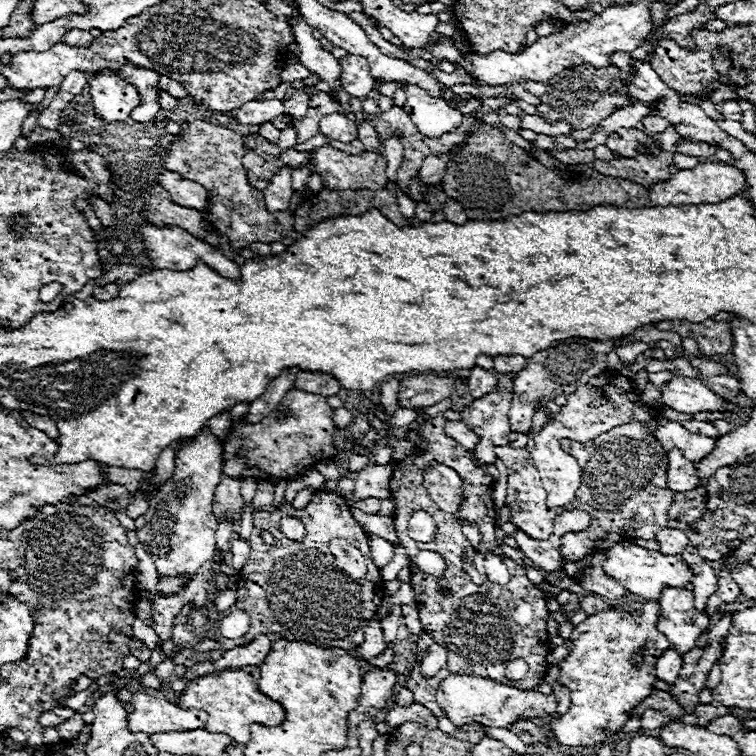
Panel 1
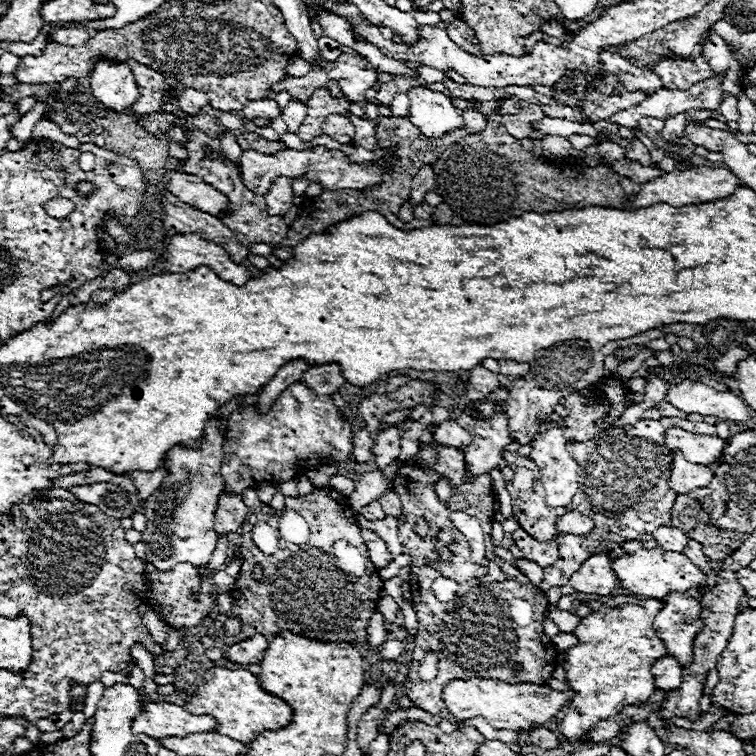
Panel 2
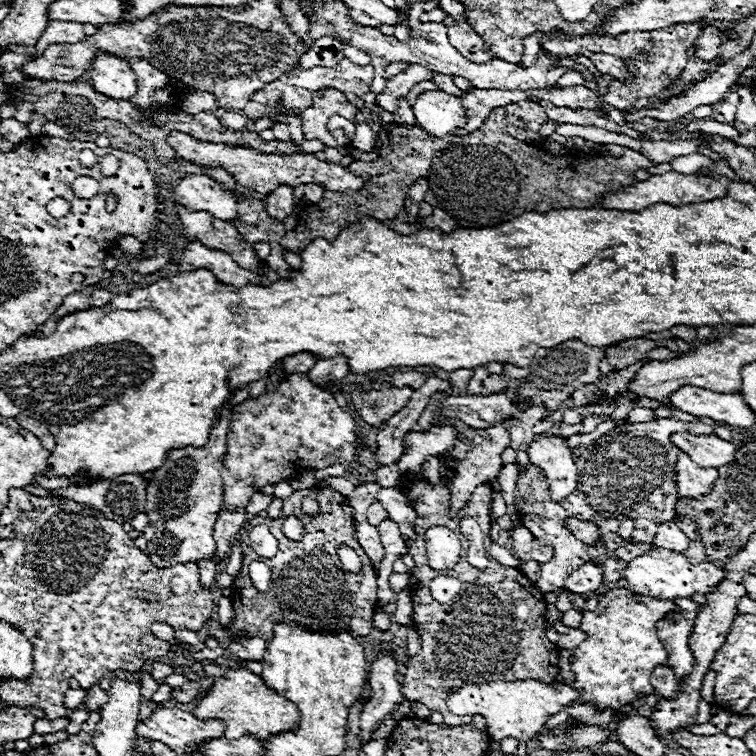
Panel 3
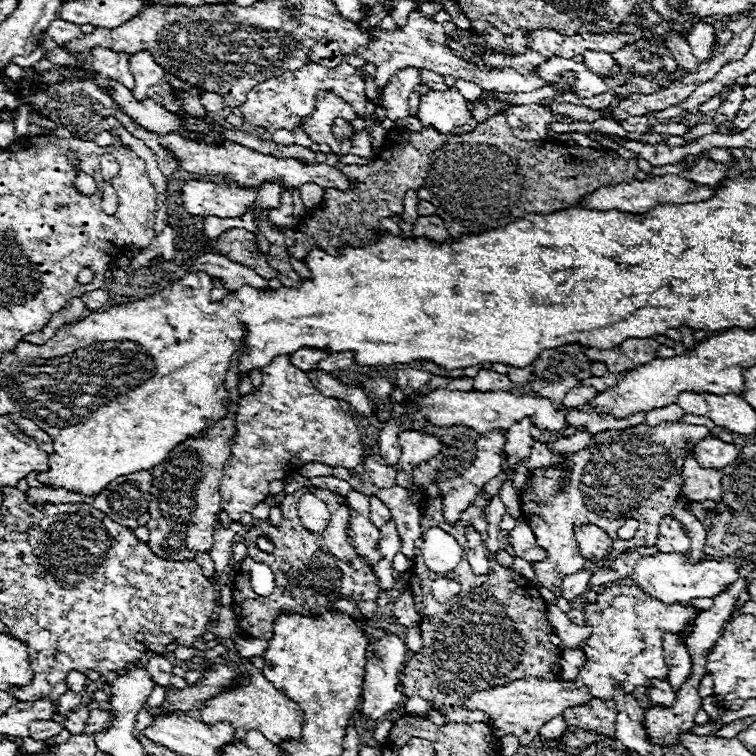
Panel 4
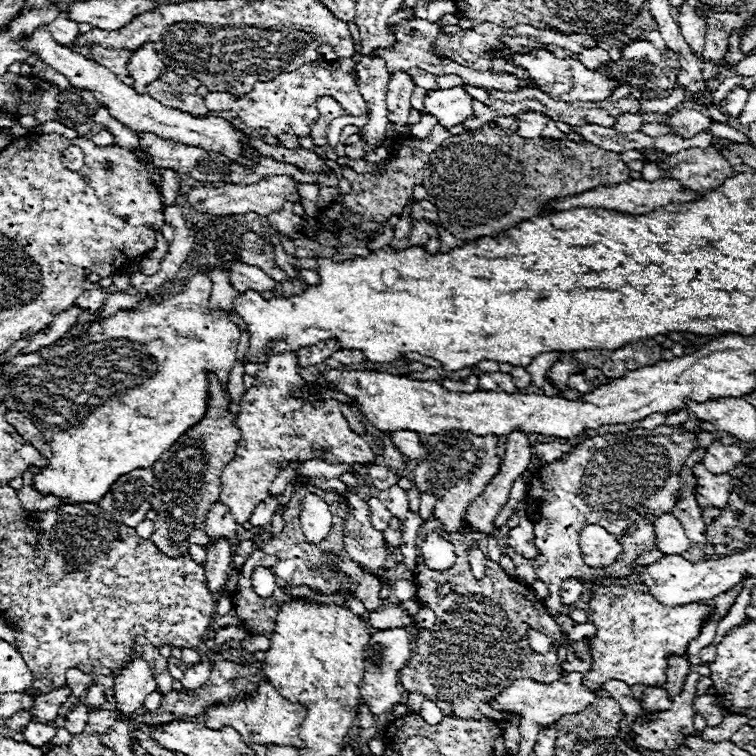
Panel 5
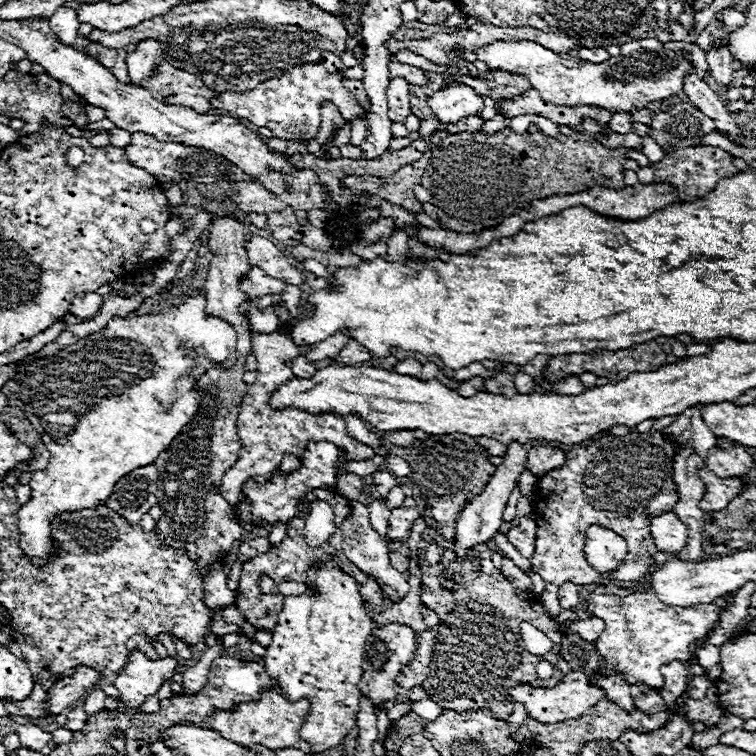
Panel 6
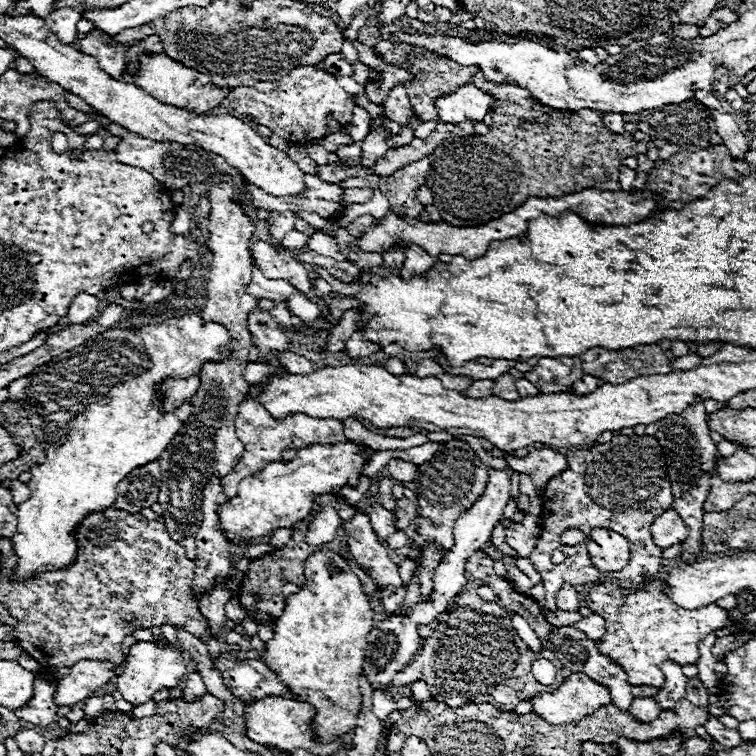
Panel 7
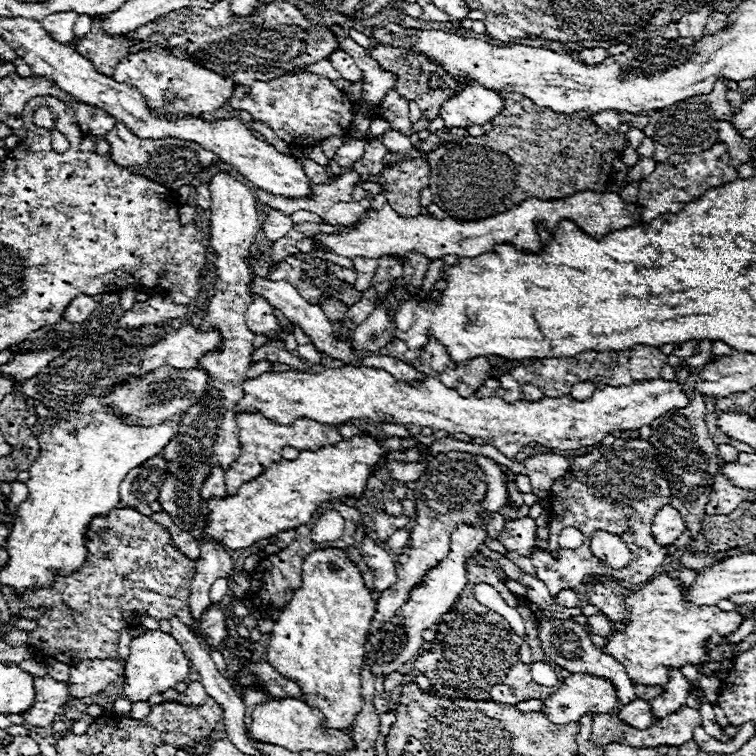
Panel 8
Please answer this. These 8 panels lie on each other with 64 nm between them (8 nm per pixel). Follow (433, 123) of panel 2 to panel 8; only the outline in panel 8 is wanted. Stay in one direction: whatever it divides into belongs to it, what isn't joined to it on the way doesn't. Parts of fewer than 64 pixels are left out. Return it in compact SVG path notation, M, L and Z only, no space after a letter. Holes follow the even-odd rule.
M464 86L454 98L440 106L440 118L446 128L468 128L492 122L504 108L504 98L484 86Z

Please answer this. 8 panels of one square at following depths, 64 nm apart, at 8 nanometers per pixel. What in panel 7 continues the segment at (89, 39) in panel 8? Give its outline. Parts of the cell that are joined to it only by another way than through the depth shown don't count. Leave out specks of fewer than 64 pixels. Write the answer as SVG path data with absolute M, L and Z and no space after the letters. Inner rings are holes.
M92 30L86 34L86 38L76 40L76 46L82 54L88 54L96 58L98 66L112 78L120 78L124 70L124 58L128 46L124 44L110 44L110 36L106 36L102 30Z

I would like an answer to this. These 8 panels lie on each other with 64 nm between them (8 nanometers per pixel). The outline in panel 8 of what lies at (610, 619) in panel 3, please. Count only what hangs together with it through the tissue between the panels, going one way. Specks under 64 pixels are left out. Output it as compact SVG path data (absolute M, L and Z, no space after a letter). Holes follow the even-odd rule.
M668 574L656 576L638 588L638 592L600 578L592 578L584 586L584 594L588 598L586 602L598 606L618 626L618 632L608 636L608 646L604 652L622 662L628 676L638 684L666 684L670 668L710 662L710 652L720 644L722 638L736 632L744 620L744 616L736 610L724 612L718 606L688 604L684 600L684 588Z

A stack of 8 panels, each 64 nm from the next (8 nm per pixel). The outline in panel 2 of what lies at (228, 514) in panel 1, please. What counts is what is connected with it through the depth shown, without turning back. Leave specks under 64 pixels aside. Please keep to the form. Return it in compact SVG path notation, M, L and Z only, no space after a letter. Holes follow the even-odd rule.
M222 492L220 502L218 502L218 510L216 510L216 524L214 530L218 536L222 534L230 534L230 532L240 532L242 522L248 516L248 506L244 506L242 498L236 496L228 496L226 492Z

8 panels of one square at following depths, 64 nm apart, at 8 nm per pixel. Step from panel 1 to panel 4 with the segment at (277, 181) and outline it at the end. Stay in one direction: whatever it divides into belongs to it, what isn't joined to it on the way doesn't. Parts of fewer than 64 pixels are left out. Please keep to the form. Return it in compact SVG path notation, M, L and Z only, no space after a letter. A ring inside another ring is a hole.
M284 192L282 194L282 200L280 200L280 206L276 210L268 210L268 220L272 224L276 224L278 228L296 228L298 224L298 218L292 214L292 194L290 192Z

